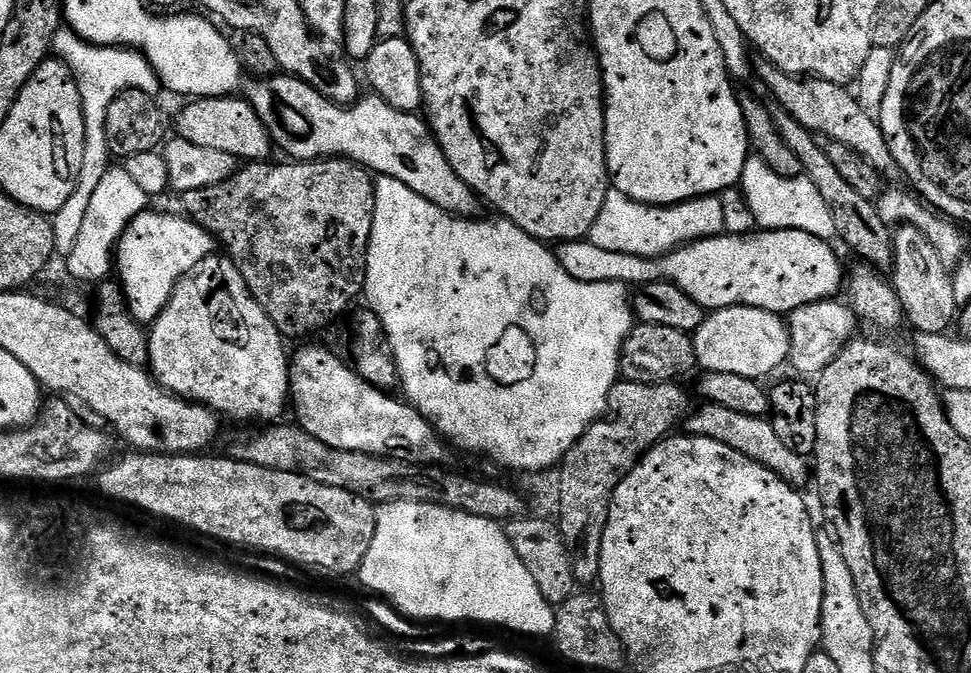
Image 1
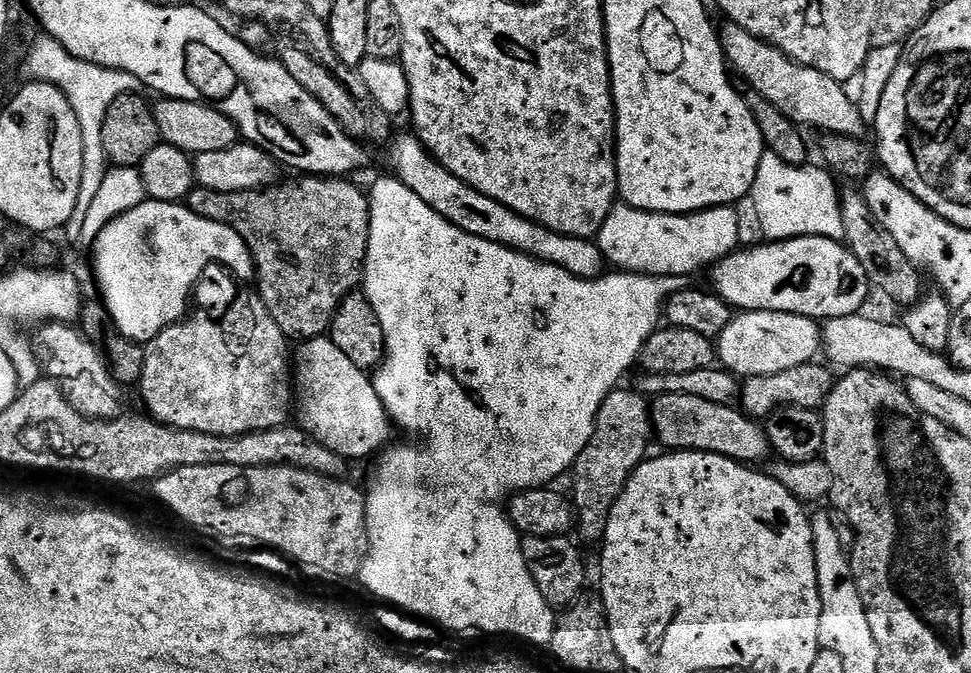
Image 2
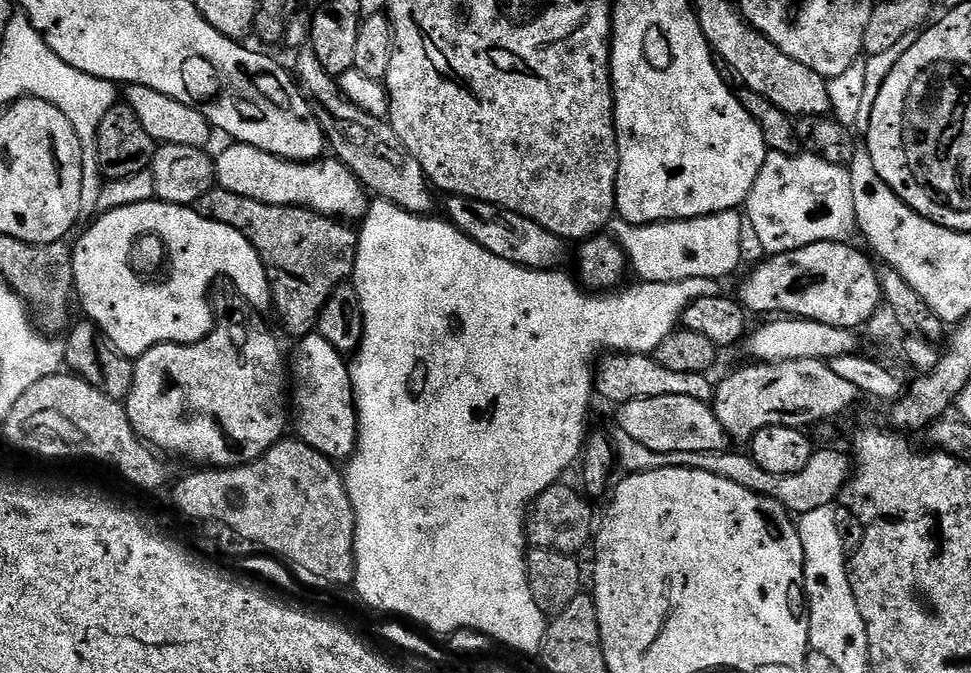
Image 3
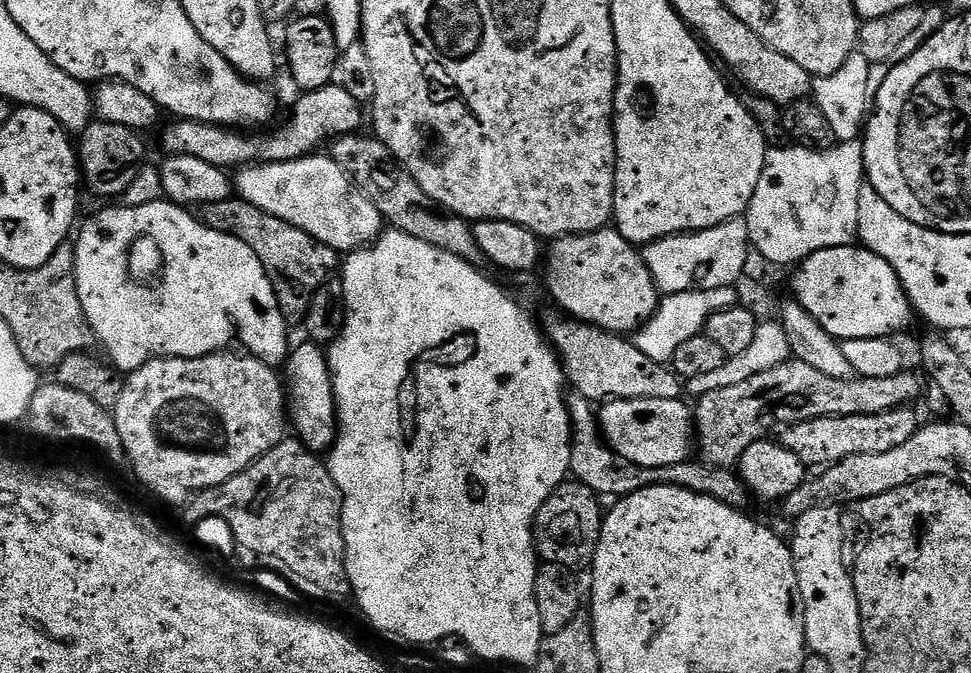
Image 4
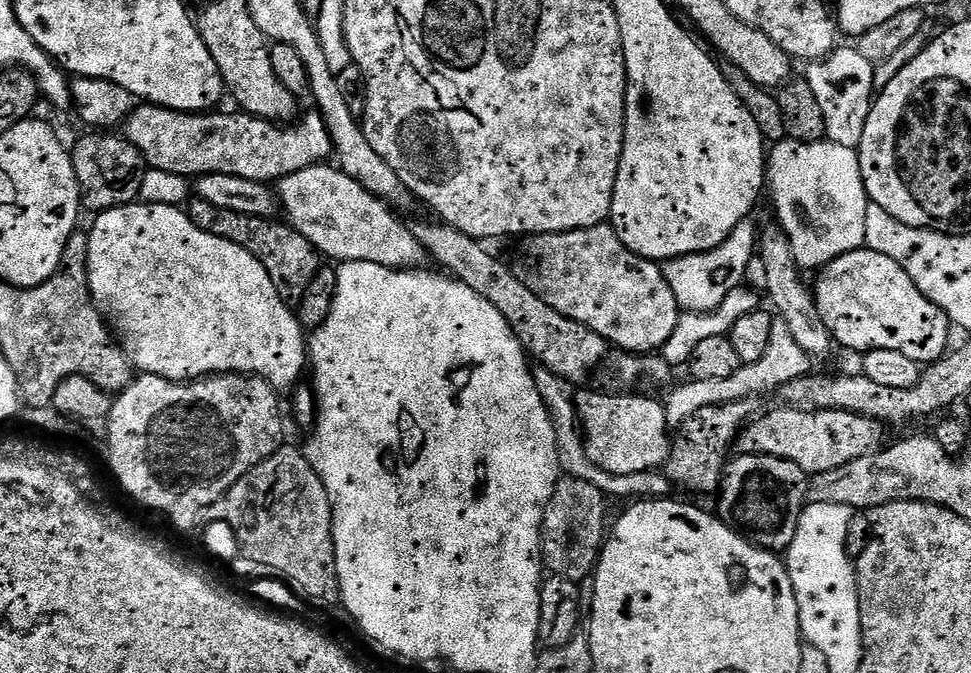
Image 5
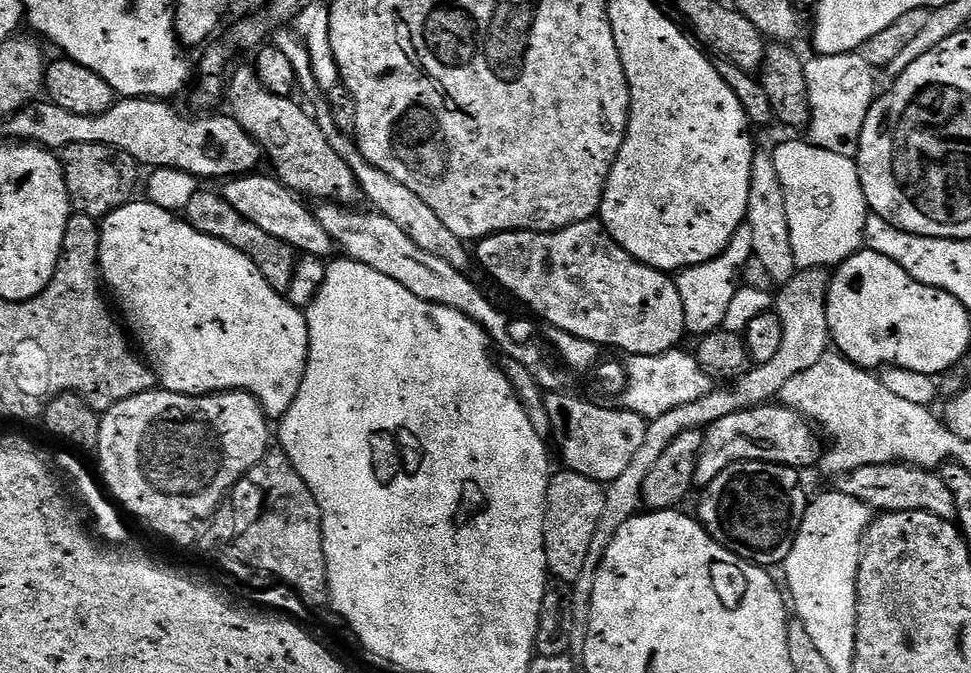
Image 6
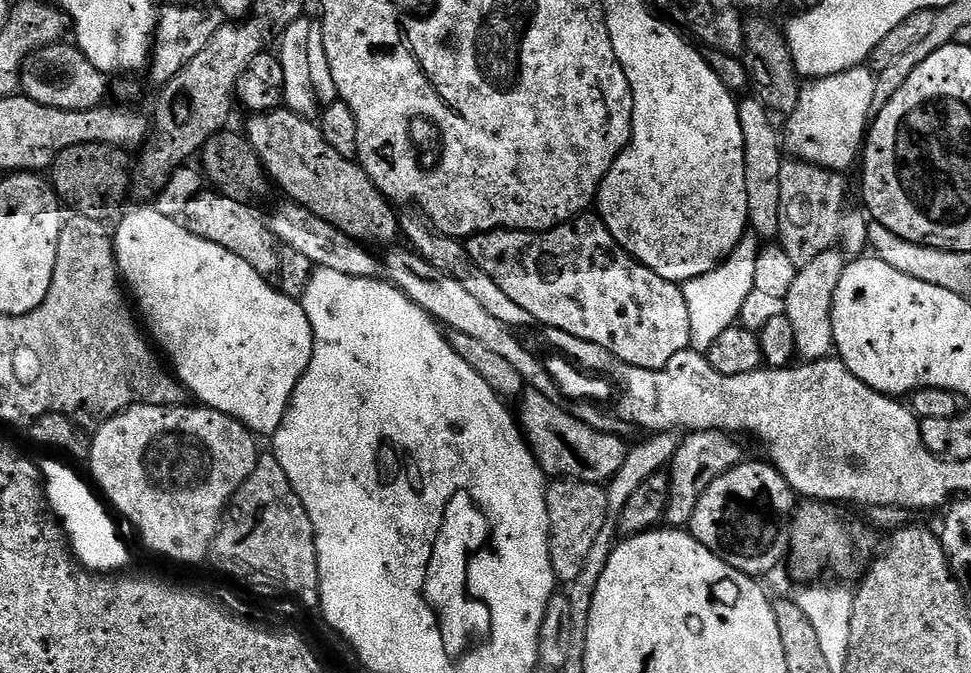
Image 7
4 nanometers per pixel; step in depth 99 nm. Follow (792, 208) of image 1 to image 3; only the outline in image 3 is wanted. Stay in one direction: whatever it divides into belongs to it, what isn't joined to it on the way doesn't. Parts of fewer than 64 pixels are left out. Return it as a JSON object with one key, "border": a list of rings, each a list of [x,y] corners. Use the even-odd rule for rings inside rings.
{"border":[[[784,150],[769,151],[767,158],[764,159],[762,170],[758,174],[758,178],[754,182],[754,186],[750,190],[748,199],[746,201],[746,216],[750,222],[754,222],[755,231],[759,235],[762,245],[768,254],[775,254],[778,252],[789,252],[790,250],[798,250],[802,246],[810,246],[814,242],[834,242],[835,244],[842,244],[851,241],[857,235],[858,229],[856,227],[856,215],[854,214],[854,186],[850,182],[850,174],[847,167],[842,164],[831,164],[822,158],[813,156],[811,154],[799,154],[800,156],[792,156],[796,154],[789,154]]]}

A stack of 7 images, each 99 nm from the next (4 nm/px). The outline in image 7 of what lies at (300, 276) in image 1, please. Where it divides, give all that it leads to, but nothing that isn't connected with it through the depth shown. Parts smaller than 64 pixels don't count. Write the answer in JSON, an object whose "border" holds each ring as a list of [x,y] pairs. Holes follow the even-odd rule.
{"border":[[[207,190],[193,195],[190,202],[186,202],[182,213],[182,223],[190,234],[198,238],[206,238],[206,242],[214,242],[230,254],[238,254],[242,262],[250,262],[258,274],[266,278],[276,278],[280,275],[280,249],[276,236],[268,228],[268,221],[263,215],[255,212],[251,203],[235,200],[215,190]]]}

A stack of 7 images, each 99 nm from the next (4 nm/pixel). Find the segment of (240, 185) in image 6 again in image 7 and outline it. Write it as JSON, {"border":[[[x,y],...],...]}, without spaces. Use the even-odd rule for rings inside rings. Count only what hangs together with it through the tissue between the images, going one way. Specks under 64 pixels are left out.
{"border":[[[283,202],[272,213],[267,213],[268,228],[283,246],[294,246],[294,250],[306,254],[310,262],[316,268],[326,270],[338,270],[338,274],[350,274],[350,278],[370,278],[371,280],[385,279],[386,273],[381,257],[375,256],[375,251],[369,250],[360,241],[342,234],[330,222],[318,218],[310,210],[306,210],[301,204]]]}

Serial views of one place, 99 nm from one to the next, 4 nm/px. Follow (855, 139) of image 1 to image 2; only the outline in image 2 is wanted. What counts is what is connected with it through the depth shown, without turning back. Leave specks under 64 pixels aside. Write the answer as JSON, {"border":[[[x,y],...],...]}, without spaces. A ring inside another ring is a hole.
{"border":[[[735,26],[721,27],[718,35],[720,46],[724,49],[724,59],[748,83],[753,92],[762,94],[770,106],[782,110],[792,123],[805,129],[817,128],[817,133],[834,136],[863,137],[866,125],[857,101],[846,98],[844,85],[839,80],[822,74],[822,70],[814,70],[805,64],[798,64],[785,52],[778,50],[773,44],[759,40],[754,34]]]}

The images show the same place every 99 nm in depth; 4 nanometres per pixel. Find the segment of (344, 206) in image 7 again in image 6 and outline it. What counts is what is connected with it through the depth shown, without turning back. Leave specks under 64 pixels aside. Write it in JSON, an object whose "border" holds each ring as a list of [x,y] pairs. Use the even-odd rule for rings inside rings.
{"border":[[[255,67],[238,68],[231,73],[226,84],[226,97],[228,96],[229,102],[232,103],[230,115],[245,128],[250,134],[250,138],[254,138],[260,143],[261,153],[267,159],[268,156],[272,159],[273,169],[271,168],[271,171],[276,179],[281,180],[293,194],[299,194],[304,198],[313,196],[316,202],[335,202],[345,206],[359,205],[356,203],[361,203],[362,200],[360,186],[350,170],[350,166],[346,166],[346,162],[342,162],[342,158],[338,158],[334,146],[330,146],[330,142],[326,142],[326,134],[316,125],[315,115],[307,107],[299,108],[294,102],[295,99],[287,96],[272,96],[270,90],[266,90],[266,86],[262,86]]]}

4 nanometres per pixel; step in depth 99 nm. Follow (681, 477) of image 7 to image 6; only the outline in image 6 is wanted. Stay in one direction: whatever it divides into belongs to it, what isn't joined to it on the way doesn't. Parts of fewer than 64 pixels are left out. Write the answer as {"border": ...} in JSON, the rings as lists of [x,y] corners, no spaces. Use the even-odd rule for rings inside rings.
{"border":[[[779,402],[757,404],[754,408],[744,408],[741,412],[726,414],[726,418],[718,418],[706,429],[704,446],[700,451],[696,467],[697,489],[703,490],[726,470],[742,462],[766,462],[781,464],[787,468],[805,470],[815,469],[822,455],[822,436],[807,420],[792,408],[785,408]]]}

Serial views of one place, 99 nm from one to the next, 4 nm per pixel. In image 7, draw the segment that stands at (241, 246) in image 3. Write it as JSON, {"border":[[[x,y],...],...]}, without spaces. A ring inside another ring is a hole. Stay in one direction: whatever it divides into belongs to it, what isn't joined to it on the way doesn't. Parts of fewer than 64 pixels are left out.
{"border":[[[152,206],[152,208],[136,208],[133,212],[126,213],[121,218],[120,225],[114,228],[114,243],[116,246],[116,267],[120,269],[123,283],[127,285],[130,292],[130,287],[132,287],[132,292],[136,295],[141,310],[144,311],[145,321],[143,320],[143,323],[146,328],[146,323],[148,323],[149,329],[147,328],[147,331],[150,336],[150,331],[152,331],[153,337],[151,336],[151,339],[155,341],[158,348],[158,343],[160,343],[161,349],[159,348],[159,351],[166,357],[176,379],[184,385],[191,395],[193,392],[200,399],[197,401],[201,405],[242,421],[257,437],[271,438],[275,436],[278,426],[286,414],[288,404],[292,401],[294,390],[298,386],[306,366],[310,366],[310,358],[312,357],[312,327],[304,313],[303,303],[299,299],[284,295],[279,287],[272,285],[271,288],[268,285],[271,283],[265,276],[258,274],[258,270],[254,270],[254,266],[250,266],[250,262],[242,262],[242,258],[238,258],[238,254],[230,254],[230,250],[226,250],[214,242],[206,242],[206,238],[198,238],[194,234],[190,234],[190,230],[186,230],[179,219],[162,214],[159,207],[156,206]]]}

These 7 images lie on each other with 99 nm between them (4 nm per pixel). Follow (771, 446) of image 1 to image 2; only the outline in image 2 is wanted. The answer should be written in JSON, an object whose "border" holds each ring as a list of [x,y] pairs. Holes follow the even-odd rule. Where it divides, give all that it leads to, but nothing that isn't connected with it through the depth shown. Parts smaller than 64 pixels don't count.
{"border":[[[665,392],[651,401],[650,419],[655,439],[660,439],[668,450],[713,452],[749,466],[770,452],[763,427],[732,404],[706,402],[706,398],[694,398],[694,394]]]}

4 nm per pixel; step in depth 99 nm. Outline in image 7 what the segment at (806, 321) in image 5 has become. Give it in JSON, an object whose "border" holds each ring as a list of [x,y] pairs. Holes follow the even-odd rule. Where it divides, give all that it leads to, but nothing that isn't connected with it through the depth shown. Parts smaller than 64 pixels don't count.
{"border":[[[754,96],[742,100],[739,108],[739,121],[742,124],[744,157],[746,158],[746,202],[748,222],[751,231],[765,236],[772,242],[780,234],[780,176],[784,154],[780,147],[780,134],[775,130],[773,117],[764,104]]]}

